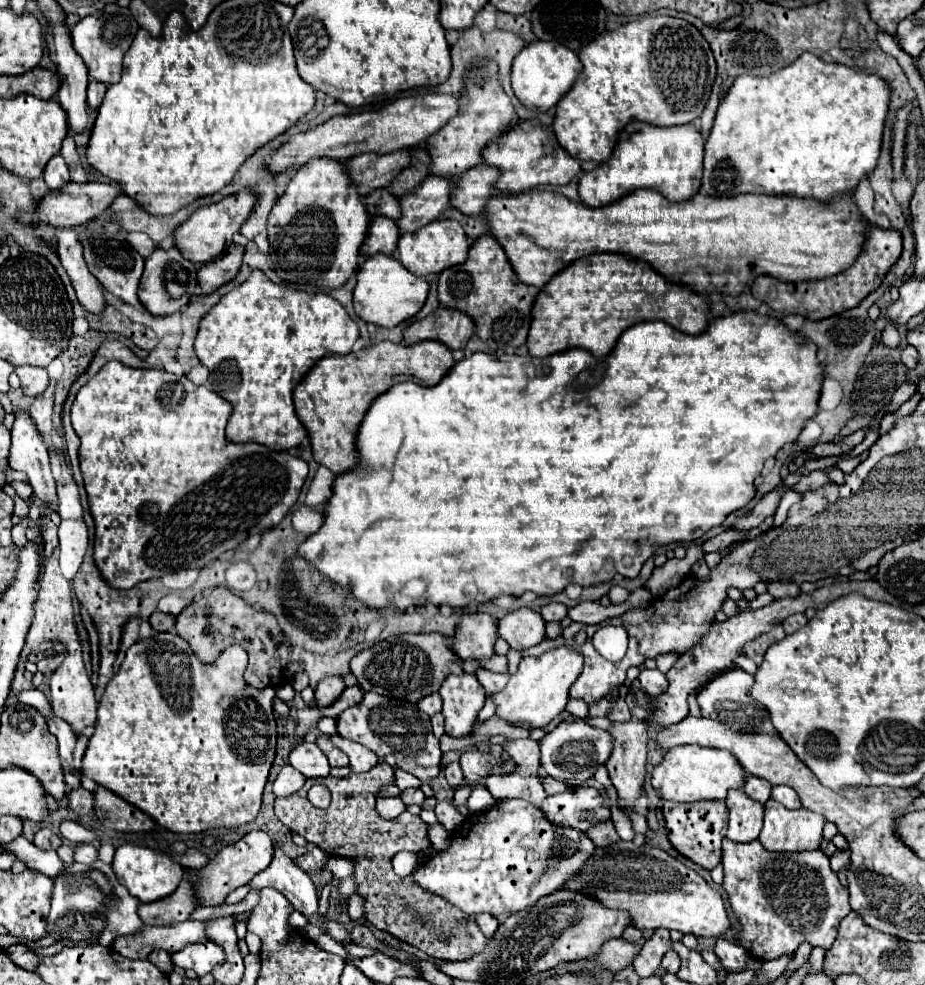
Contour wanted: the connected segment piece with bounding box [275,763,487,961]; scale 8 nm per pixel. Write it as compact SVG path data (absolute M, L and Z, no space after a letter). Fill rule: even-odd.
M377 763L367 773L351 773L347 777L313 777L307 779L303 789L287 799L275 801L275 815L299 833L309 843L315 843L329 855L339 855L355 861L353 877L357 881L357 893L365 897L365 919L377 929L389 931L393 937L415 945L431 957L445 961L467 961L469 957L485 949L487 939L477 923L463 921L463 913L449 905L443 897L423 891L413 877L397 877L391 869L391 857L397 851L423 851L429 847L427 823L411 813L401 813L395 819L383 819L375 809L375 795L387 783L393 783L393 767L389 763ZM313 783L323 783L331 791L331 805L317 809L307 799L307 789Z

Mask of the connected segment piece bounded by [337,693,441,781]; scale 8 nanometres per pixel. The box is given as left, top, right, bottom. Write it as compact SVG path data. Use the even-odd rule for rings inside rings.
M365 693L359 705L343 711L337 717L337 733L345 739L351 739L369 747L379 757L387 757L387 755L395 757L395 763L399 769L419 777L421 781L431 781L441 771L439 739L431 731L429 715L417 711L415 707L397 705L395 701L383 695Z

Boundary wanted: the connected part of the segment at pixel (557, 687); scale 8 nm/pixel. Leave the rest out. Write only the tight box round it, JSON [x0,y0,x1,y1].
[489,647,581,729]

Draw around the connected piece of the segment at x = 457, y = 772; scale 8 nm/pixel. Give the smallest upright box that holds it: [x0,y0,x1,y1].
[445,761,465,787]

